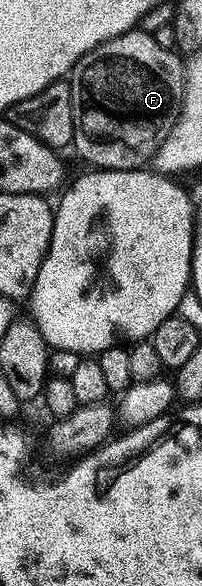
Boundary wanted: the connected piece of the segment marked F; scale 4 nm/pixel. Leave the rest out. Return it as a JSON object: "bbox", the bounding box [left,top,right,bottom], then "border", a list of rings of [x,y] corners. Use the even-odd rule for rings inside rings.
{"bbox":[68,28,186,170],"border":[[[135,28],[100,44],[84,55],[68,75],[74,117],[72,150],[87,162],[87,167],[100,170],[141,170],[149,167],[178,123],[182,97],[186,95],[183,59],[174,50],[160,48],[153,33],[142,29]]]}

